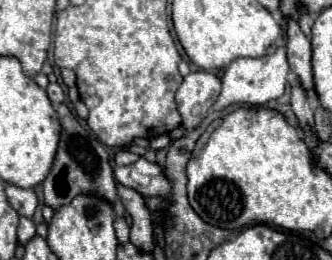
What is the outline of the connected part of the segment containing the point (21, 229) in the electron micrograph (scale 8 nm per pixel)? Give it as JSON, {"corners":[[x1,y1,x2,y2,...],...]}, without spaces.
{"corners":[[20,216,20,224,18,224,18,240,20,240,20,244,26,244,34,234,36,234,34,222,30,218]]}

